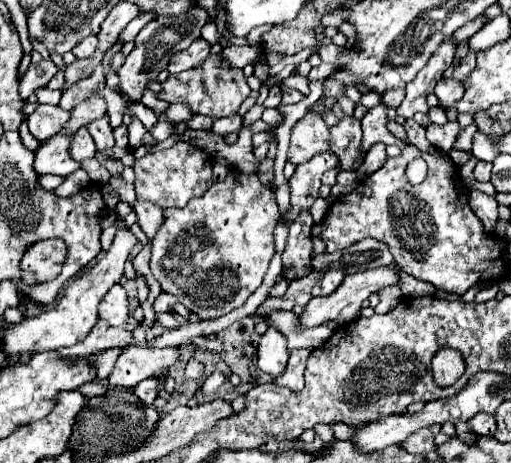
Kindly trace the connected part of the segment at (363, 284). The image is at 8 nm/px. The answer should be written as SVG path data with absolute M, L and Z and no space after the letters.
M393 265L389 267L379 267L379 271L367 271L367 273L355 273L355 275L347 275L343 279L343 283L331 293L331 295L313 297L307 305L305 305L305 313L299 317L303 327L317 327L319 323L327 323L327 321L335 321L339 325L343 323L351 323L355 319L361 317L361 303L371 295L377 293L381 287L385 285L397 285L397 275L399 275L399 267Z

